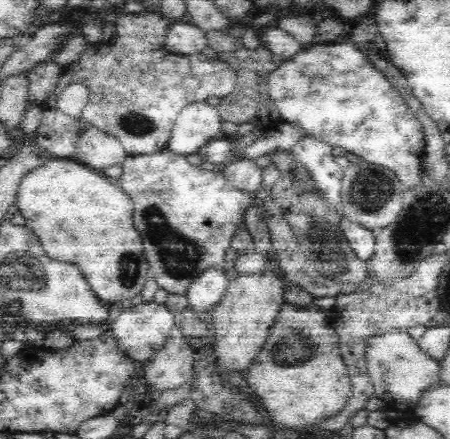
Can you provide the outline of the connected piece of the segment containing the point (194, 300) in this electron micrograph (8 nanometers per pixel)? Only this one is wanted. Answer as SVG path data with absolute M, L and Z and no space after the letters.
M208 267L207 270L202 271L193 279L187 288L186 298L189 302L189 308L198 317L208 318L213 307L220 302L226 292L229 282L223 269Z

